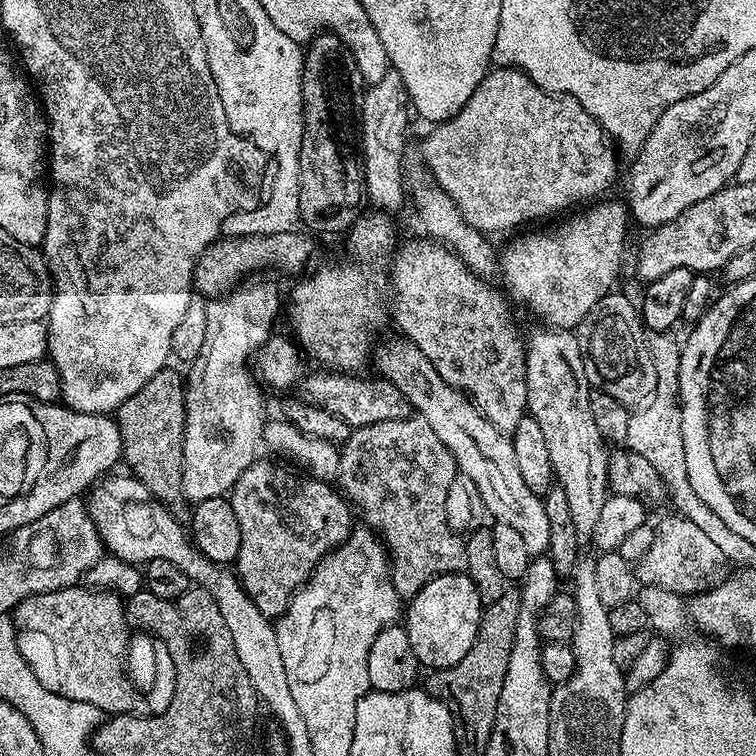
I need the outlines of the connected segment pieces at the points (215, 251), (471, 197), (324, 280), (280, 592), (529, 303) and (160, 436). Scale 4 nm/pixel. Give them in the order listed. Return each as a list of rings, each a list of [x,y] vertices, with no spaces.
[[[289,230],[287,232],[270,233],[265,236],[249,234],[249,236],[232,236],[229,240],[217,238],[205,250],[196,263],[192,275],[192,286],[204,298],[225,296],[241,282],[247,281],[253,274],[264,274],[267,268],[277,268],[280,272],[296,272],[312,256],[311,235],[303,231]]]
[[[493,67],[491,71],[485,74],[482,82],[474,90],[474,94],[470,94],[470,98],[464,103],[462,108],[449,120],[437,123],[433,128],[436,129],[420,144],[420,156],[424,159],[421,160],[423,167],[431,172],[432,177],[438,182],[438,186],[456,203],[466,223],[485,234],[504,232],[507,228],[516,228],[519,224],[526,223],[527,220],[538,220],[542,216],[552,216],[555,212],[574,203],[575,200],[589,199],[588,201],[591,201],[593,198],[604,194],[599,194],[599,192],[606,191],[611,186],[612,179],[616,176],[616,156],[618,157],[618,152],[602,125],[574,97],[544,92],[519,68]]]
[[[379,210],[369,211],[369,216],[367,214],[361,215],[357,219],[356,223],[348,229],[346,235],[343,237],[344,240],[344,253],[341,254],[340,260],[332,260],[329,264],[320,264],[312,273],[309,274],[305,280],[300,280],[292,288],[292,328],[296,331],[296,336],[294,335],[294,340],[297,345],[302,349],[303,355],[308,356],[312,360],[317,360],[320,364],[325,364],[325,369],[335,370],[340,374],[356,374],[361,371],[360,367],[364,363],[369,363],[370,353],[373,351],[374,343],[372,344],[372,330],[374,326],[380,324],[386,320],[386,293],[389,291],[388,283],[388,268],[382,260],[387,259],[388,255],[393,253],[393,250],[397,247],[398,239],[396,240],[396,228],[392,225],[393,217],[391,215],[385,214]]]
[[[253,462],[240,475],[230,493],[232,509],[238,518],[238,530],[242,530],[242,546],[238,546],[234,571],[254,606],[258,606],[264,616],[278,618],[288,609],[292,595],[307,582],[312,571],[320,565],[320,561],[352,532],[353,509],[327,480],[315,480],[310,475],[297,474],[295,471],[287,472],[276,464],[260,463]]]
[[[601,199],[599,202],[596,202],[601,202],[601,204],[593,203],[591,206],[588,206],[593,206],[593,208],[586,209],[581,216],[576,216],[573,220],[566,221],[561,228],[556,228],[553,232],[532,232],[529,236],[518,237],[499,257],[498,268],[501,273],[504,271],[504,284],[508,287],[509,294],[518,303],[525,304],[540,319],[540,322],[543,322],[547,327],[563,328],[565,330],[575,329],[576,325],[582,322],[582,318],[586,318],[586,314],[590,314],[590,309],[593,308],[594,302],[598,302],[603,296],[613,291],[615,284],[612,283],[615,282],[616,275],[620,272],[620,259],[624,256],[624,239],[628,236],[628,208],[620,200],[603,200]]]
[[[165,366],[137,396],[126,398],[122,406],[116,409],[114,419],[120,431],[120,451],[123,463],[128,463],[127,471],[146,486],[153,500],[159,500],[165,506],[185,503],[184,491],[182,490],[182,466],[184,465],[184,389],[185,381],[172,366]]]

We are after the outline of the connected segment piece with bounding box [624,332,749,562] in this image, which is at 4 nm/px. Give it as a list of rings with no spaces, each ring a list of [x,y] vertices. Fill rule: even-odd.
[[[648,332],[646,338],[647,349],[650,350],[650,358],[654,362],[655,390],[643,408],[632,412],[624,439],[627,451],[642,454],[642,458],[646,458],[646,462],[650,462],[654,470],[658,470],[658,478],[662,478],[664,489],[668,492],[668,500],[676,507],[673,509],[690,522],[694,522],[698,530],[703,530],[714,541],[714,546],[722,550],[725,561],[744,560],[749,549],[738,538],[738,534],[734,534],[734,530],[730,530],[730,526],[726,526],[726,522],[722,522],[722,518],[718,518],[718,514],[714,514],[714,510],[710,510],[710,506],[706,506],[706,502],[702,502],[702,498],[694,494],[690,478],[686,474],[680,408],[681,343],[668,332]]]

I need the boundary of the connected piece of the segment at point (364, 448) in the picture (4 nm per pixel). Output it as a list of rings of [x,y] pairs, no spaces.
[[[415,414],[406,418],[398,418],[390,422],[374,422],[370,426],[362,426],[361,428],[353,428],[349,431],[347,440],[343,441],[340,448],[340,474],[338,477],[338,488],[341,493],[353,505],[360,504],[360,508],[364,511],[367,527],[372,530],[378,530],[378,535],[390,557],[390,571],[392,573],[392,581],[394,582],[394,590],[401,598],[411,598],[418,594],[418,590],[422,590],[422,586],[426,586],[426,582],[430,582],[434,578],[438,578],[442,574],[450,574],[451,572],[464,572],[468,567],[466,562],[466,540],[461,533],[453,530],[446,522],[446,493],[450,490],[450,482],[454,482],[454,478],[458,474],[456,460],[450,454],[450,450],[446,450],[446,446],[442,446],[442,438],[438,438],[438,434],[434,434],[434,430],[430,427],[430,422],[426,422]]]

